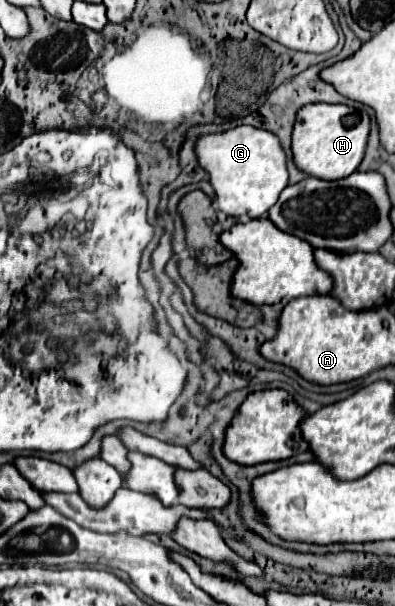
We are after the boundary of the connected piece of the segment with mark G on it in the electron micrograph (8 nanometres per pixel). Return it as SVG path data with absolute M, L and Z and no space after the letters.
M237 125L227 131L201 135L195 143L195 155L215 189L215 207L225 215L249 215L251 219L265 217L287 185L285 153L277 137L265 129Z

